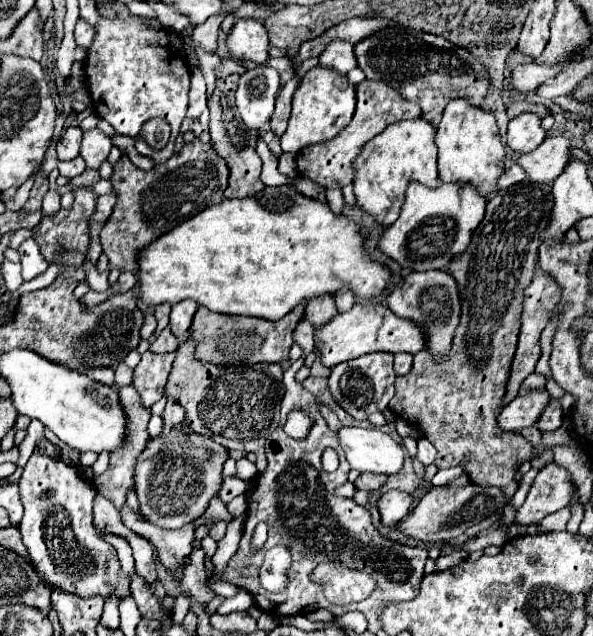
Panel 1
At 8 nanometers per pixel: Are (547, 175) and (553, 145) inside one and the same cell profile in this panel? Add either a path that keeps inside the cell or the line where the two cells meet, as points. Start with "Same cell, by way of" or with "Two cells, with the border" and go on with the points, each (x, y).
Same cell, by way of (556, 158)

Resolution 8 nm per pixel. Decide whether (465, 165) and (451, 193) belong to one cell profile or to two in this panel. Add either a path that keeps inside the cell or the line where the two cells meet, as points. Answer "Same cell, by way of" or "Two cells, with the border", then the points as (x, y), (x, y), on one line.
Two cells, with the border (441, 183), (469, 184), (470, 186), (473, 186), (476, 189), (476, 192), (478, 192), (480, 196), (483, 196), (487, 201)

